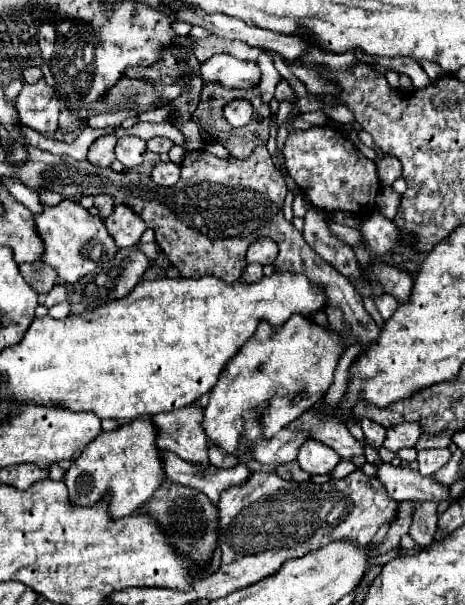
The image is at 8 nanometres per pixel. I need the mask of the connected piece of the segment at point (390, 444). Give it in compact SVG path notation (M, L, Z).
M400 423L400 425L392 425L392 427L388 427L384 447L396 453L396 451L400 451L404 447L414 447L418 443L420 435L422 435L420 423Z

